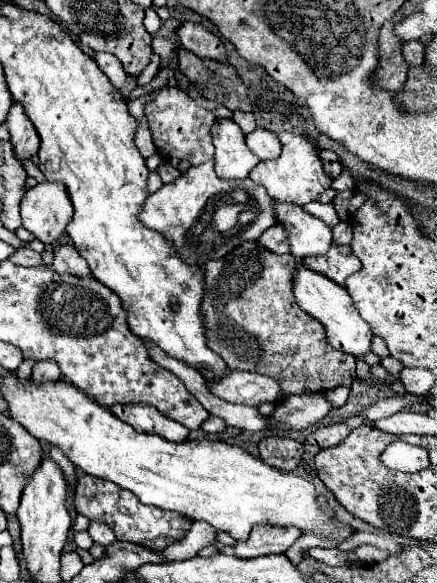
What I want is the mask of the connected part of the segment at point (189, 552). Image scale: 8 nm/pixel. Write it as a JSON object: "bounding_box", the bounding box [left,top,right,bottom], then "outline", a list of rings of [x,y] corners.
{"bounding_box":[161,522,215,562],"outline":[[[193,522],[191,530],[187,532],[187,536],[181,542],[171,544],[171,548],[165,548],[161,552],[161,556],[165,558],[163,562],[175,562],[175,560],[193,558],[201,548],[209,546],[213,540],[215,540],[215,528],[211,528],[211,524]]]}

